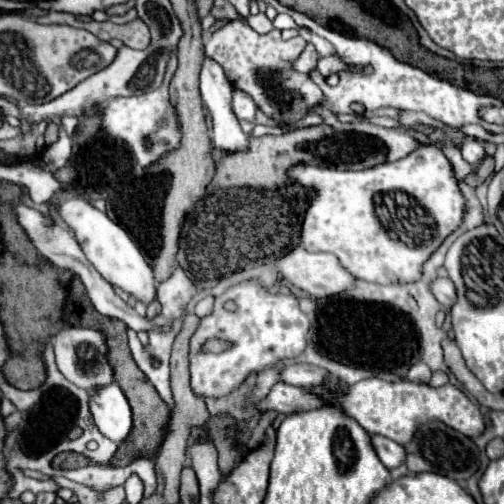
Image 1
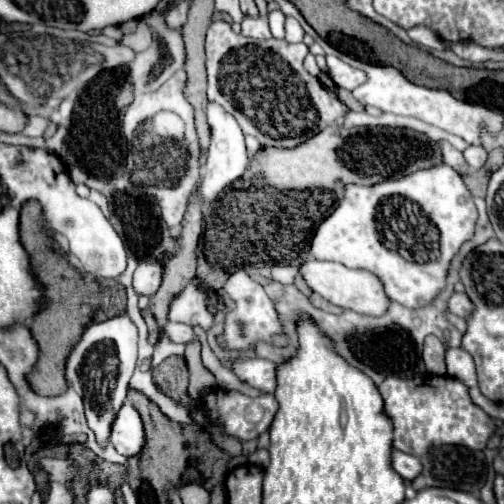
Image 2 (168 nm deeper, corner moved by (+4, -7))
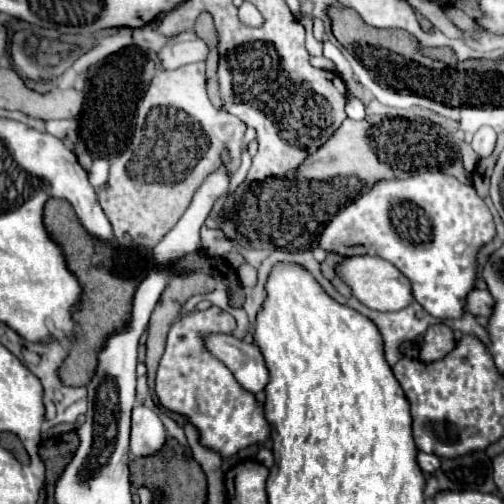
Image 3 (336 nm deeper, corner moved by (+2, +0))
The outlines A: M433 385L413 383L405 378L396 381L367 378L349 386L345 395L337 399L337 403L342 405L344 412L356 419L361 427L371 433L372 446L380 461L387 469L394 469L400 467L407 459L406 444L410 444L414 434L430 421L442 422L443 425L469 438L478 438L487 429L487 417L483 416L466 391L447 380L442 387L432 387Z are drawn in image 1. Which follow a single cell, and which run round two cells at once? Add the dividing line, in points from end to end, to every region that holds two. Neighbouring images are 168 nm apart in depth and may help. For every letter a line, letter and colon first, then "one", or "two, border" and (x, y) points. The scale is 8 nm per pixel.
A: two, border (371, 435), (382, 434), (404, 446)

